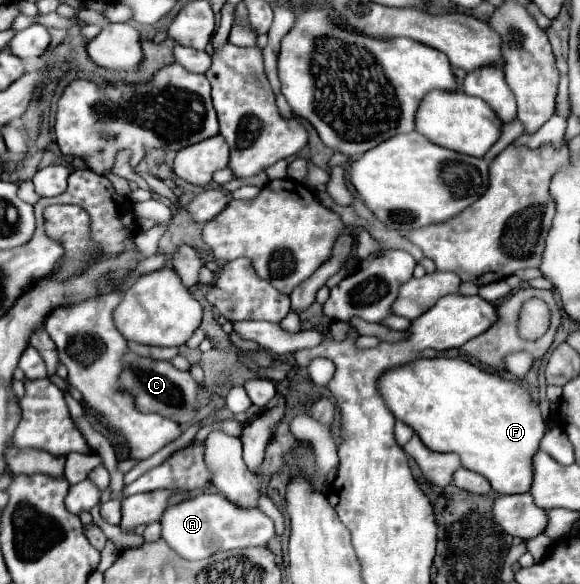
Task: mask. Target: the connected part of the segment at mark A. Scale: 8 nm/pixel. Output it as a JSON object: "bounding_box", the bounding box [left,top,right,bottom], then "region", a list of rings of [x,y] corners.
{"bounding_box":[162,494,274,560],"region":[[[200,494],[176,506],[170,506],[162,518],[162,538],[186,560],[204,560],[222,550],[264,546],[274,536],[274,524],[268,516],[258,516],[256,508],[240,508],[222,494]]]}

